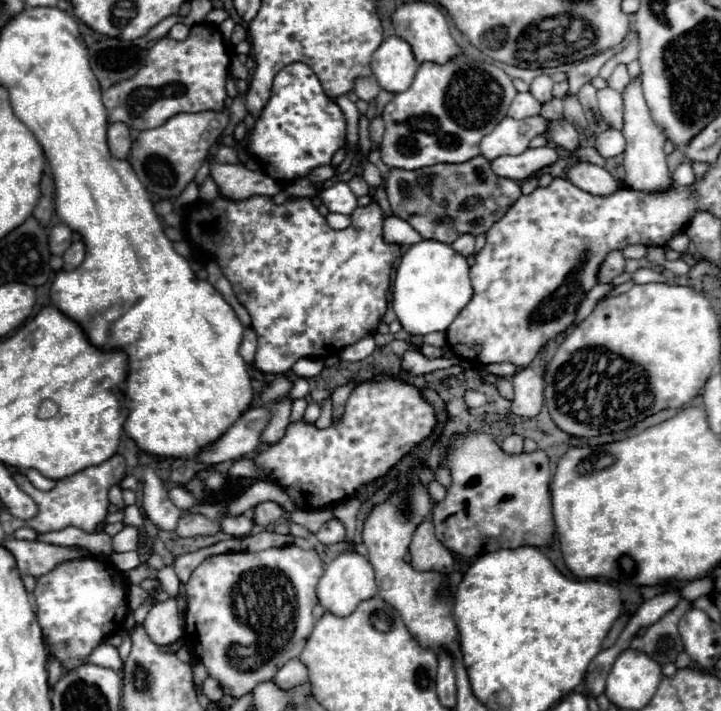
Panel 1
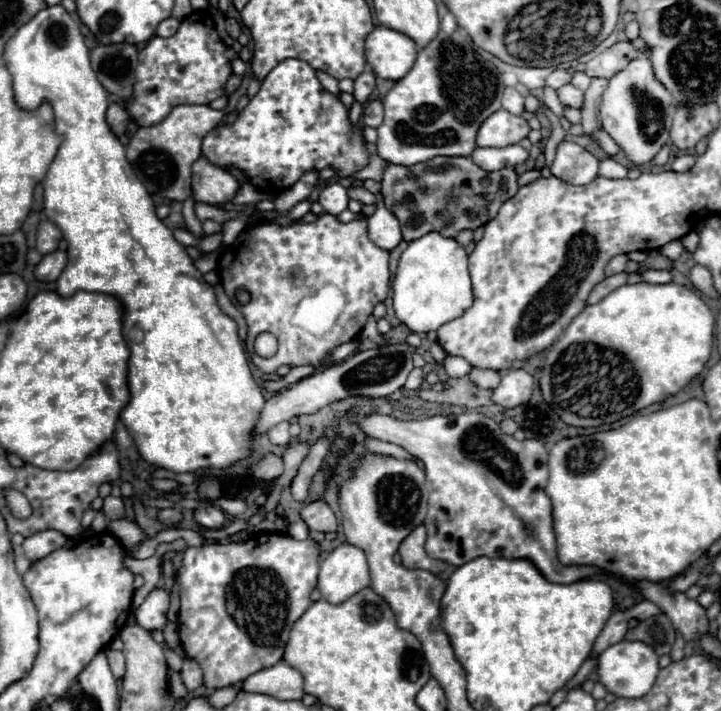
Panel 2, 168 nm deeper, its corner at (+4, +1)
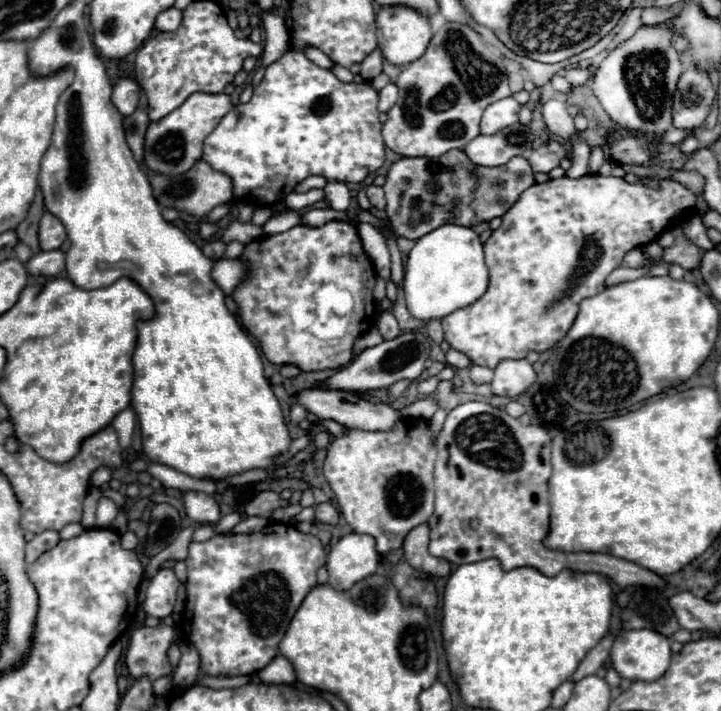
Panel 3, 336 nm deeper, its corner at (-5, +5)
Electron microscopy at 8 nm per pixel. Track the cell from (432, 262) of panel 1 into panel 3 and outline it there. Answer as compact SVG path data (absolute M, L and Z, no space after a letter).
M444 224L434 232L418 238L414 248L408 254L406 262L406 276L404 276L404 292L406 292L406 306L412 316L428 322L432 318L444 318L458 308L464 308L476 302L488 288L488 268L484 264L484 250L480 236L466 226L458 224Z

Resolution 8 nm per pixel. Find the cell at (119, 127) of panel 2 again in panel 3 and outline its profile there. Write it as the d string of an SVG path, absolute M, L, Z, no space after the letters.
M118 78L112 88L112 104L120 110L120 114L128 116L136 110L140 96L140 86L134 78Z

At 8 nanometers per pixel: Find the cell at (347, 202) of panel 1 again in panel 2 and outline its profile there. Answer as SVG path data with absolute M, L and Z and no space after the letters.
M331 182L327 184L321 194L319 194L319 204L323 206L325 212L337 216L341 214L345 208L347 208L347 202L349 202L349 196L347 196L347 190L339 184L339 182Z

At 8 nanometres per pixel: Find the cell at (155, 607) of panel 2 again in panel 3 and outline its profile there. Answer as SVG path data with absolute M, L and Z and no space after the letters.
M160 568L158 574L150 580L148 590L146 590L146 600L140 606L142 616L150 614L156 618L166 618L170 616L174 602L176 602L176 590L180 582L174 576L172 568Z

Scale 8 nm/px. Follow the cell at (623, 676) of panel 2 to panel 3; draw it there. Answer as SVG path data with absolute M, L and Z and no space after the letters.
M642 628L642 630L620 630L610 652L612 666L618 670L622 678L628 678L632 682L642 680L642 682L654 682L658 680L666 668L670 666L672 650L670 650L670 640L662 636L660 632Z

